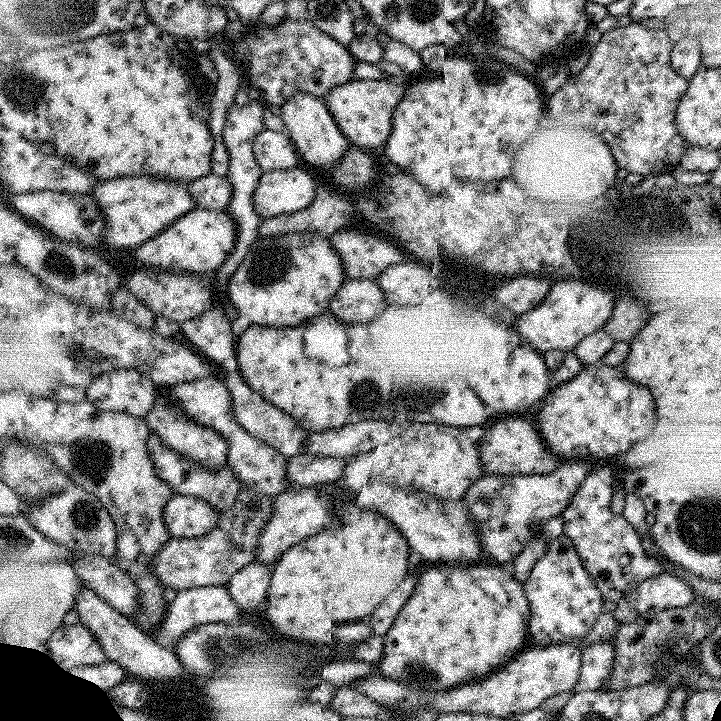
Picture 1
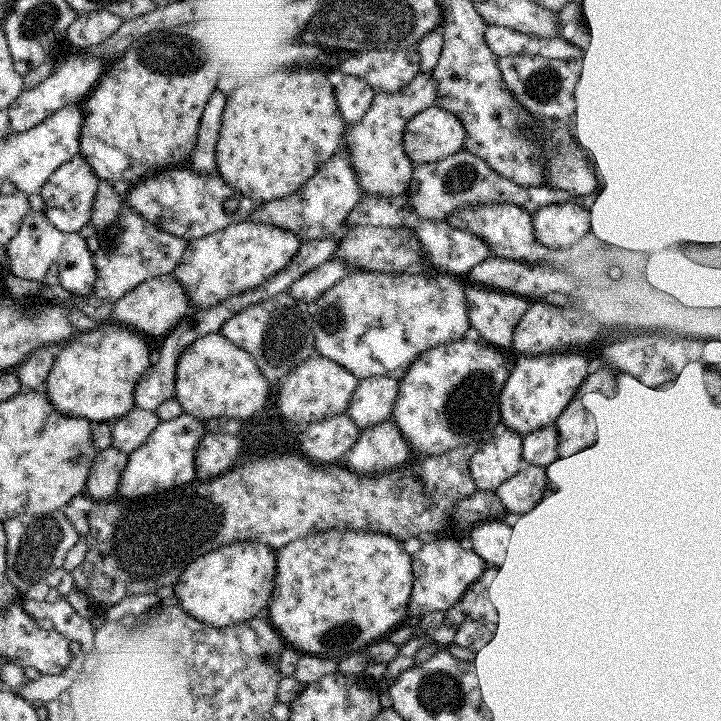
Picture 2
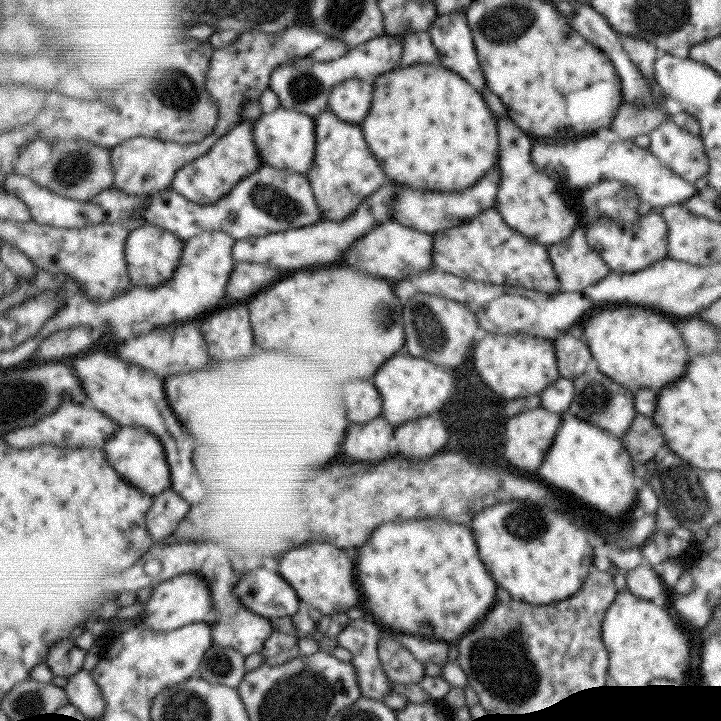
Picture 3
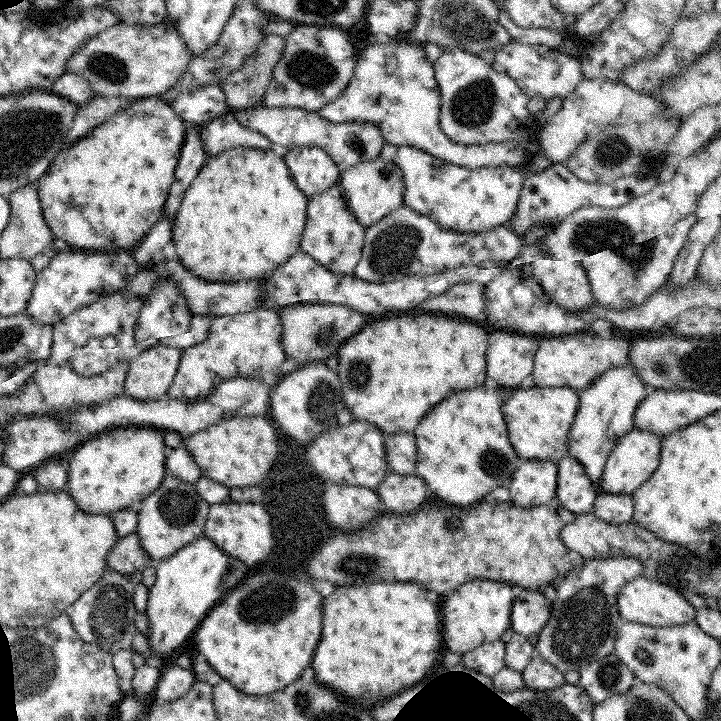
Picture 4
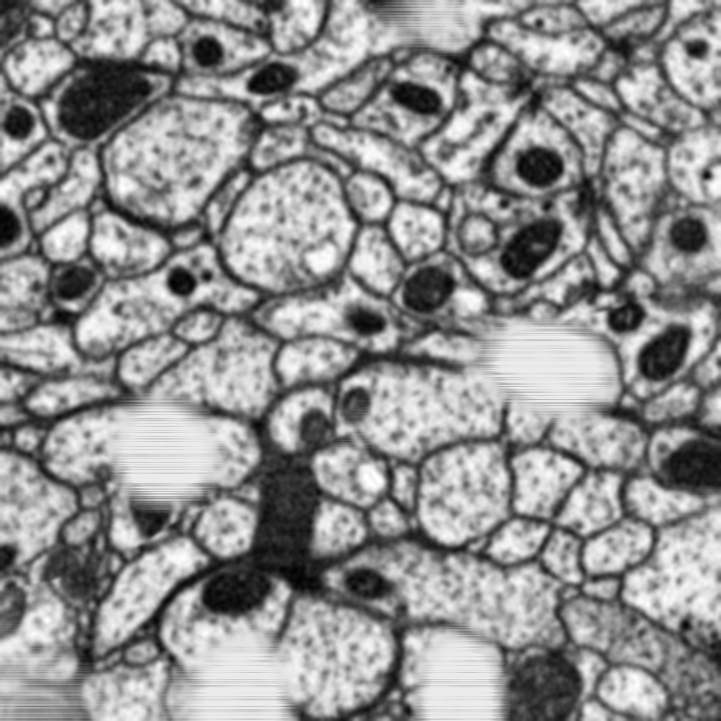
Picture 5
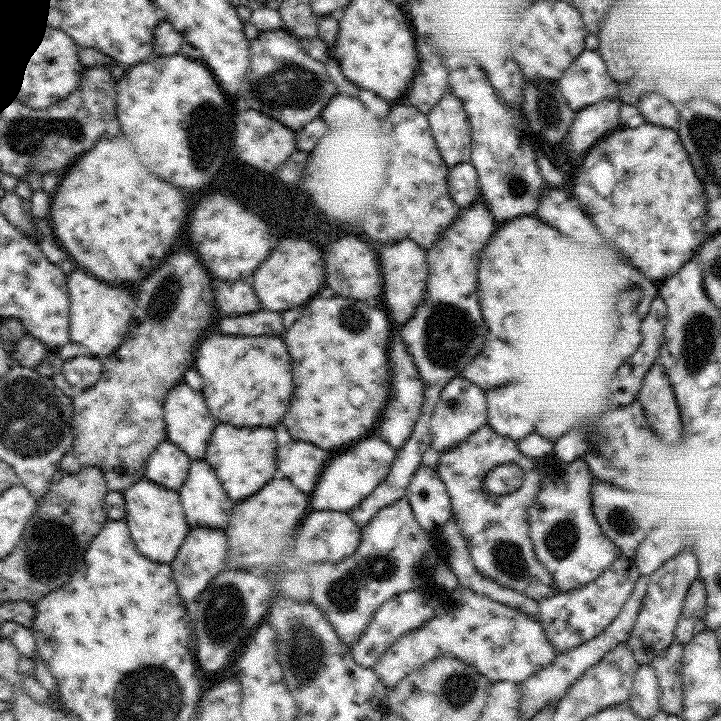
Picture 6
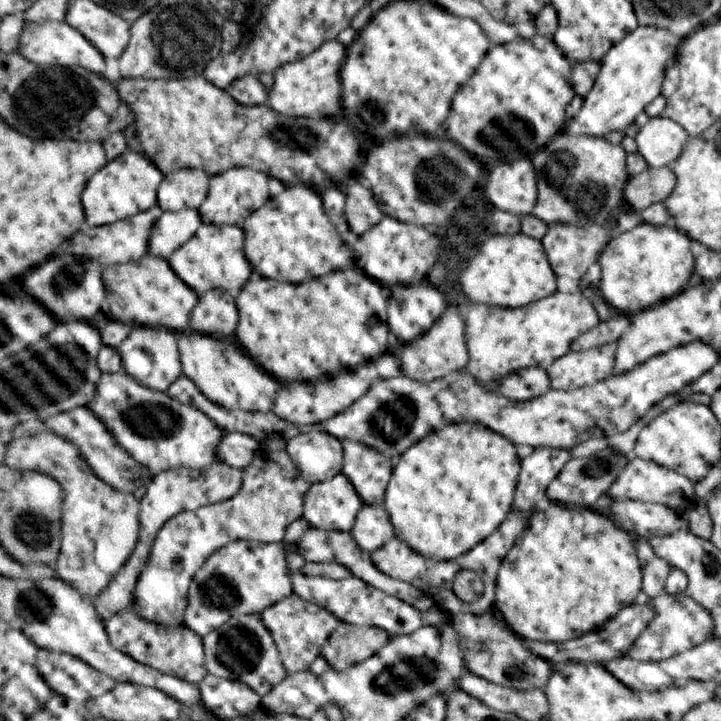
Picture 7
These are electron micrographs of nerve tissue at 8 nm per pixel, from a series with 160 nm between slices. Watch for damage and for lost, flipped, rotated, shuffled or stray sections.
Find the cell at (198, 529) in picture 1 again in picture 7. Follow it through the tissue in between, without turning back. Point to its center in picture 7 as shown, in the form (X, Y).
(332, 502)

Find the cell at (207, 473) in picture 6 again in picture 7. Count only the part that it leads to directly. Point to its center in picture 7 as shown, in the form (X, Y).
(173, 227)

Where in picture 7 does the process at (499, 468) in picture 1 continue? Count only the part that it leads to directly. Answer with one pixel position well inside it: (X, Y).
(575, 368)

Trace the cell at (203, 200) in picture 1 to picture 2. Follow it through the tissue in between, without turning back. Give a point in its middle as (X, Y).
(540, 449)

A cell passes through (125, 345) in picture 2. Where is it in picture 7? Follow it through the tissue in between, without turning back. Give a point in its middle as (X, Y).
(642, 266)

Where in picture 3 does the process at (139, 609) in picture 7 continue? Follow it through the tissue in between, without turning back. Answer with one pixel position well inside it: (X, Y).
(203, 182)

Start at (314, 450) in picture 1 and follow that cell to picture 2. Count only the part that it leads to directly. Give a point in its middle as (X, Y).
(310, 288)

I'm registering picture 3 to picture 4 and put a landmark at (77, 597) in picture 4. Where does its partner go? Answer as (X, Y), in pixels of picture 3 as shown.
(710, 469)

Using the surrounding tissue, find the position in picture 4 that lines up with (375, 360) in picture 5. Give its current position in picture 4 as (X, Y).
(370, 331)

